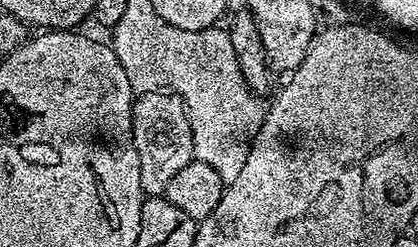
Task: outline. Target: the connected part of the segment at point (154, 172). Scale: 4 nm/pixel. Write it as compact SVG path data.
M159 91L139 96L132 111L132 127L136 155L140 159L140 187L146 197L161 197L166 192L168 182L183 167L194 160L192 127L186 104L177 93Z

